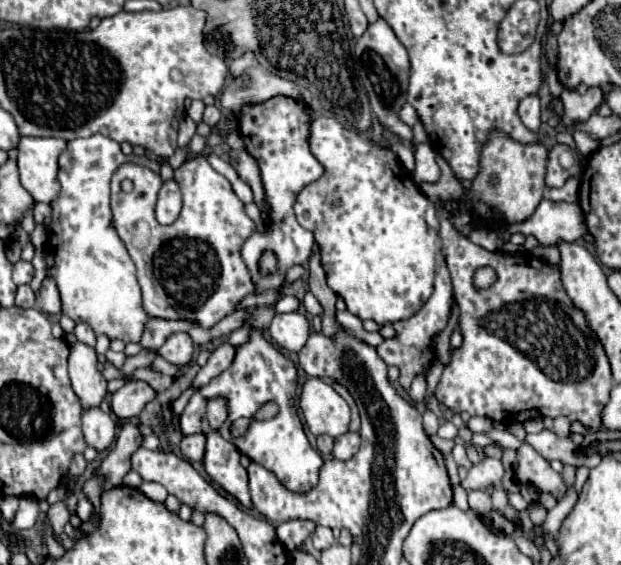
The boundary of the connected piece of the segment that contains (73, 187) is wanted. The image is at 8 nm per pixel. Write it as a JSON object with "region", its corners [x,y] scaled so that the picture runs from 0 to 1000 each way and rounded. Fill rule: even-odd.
{"region":[[[161,235],[138,246],[110,250],[106,267],[97,274],[93,320],[100,327],[97,345],[84,356],[84,395],[77,419],[74,469],[77,487],[87,490],[97,526],[100,554],[122,572],[142,572],[155,593],[171,589],[177,600],[225,604],[238,558],[229,543],[225,504],[219,494],[219,469],[180,405],[177,377],[177,317],[184,303],[200,288],[219,288],[258,303],[258,288],[238,278],[203,278],[193,257]],[[106,345],[106,349],[103,349]]]}

